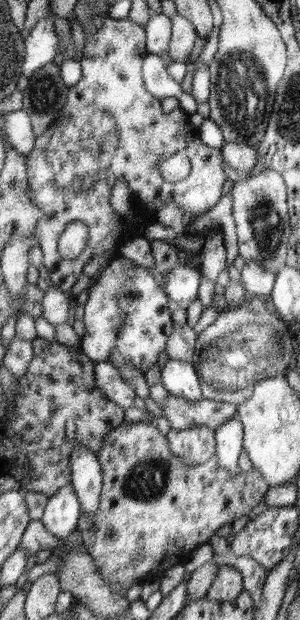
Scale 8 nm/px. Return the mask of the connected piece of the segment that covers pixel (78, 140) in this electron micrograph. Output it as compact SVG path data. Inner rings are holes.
M110 18L105 21L105 25L102 26L97 33L92 34L92 38L88 38L88 43L85 43L84 51L82 51L82 60L79 62L82 66L82 77L81 80L75 84L74 86L69 87L67 97L66 97L66 104L64 104L63 114L61 115L60 119L54 119L56 121L53 128L46 130L42 135L37 136L35 141L35 148L31 150L30 153L26 154L28 157L28 166L29 166L29 192L32 194L33 201L44 211L45 215L41 219L40 223L37 224L36 232L34 233L34 237L38 241L40 241L41 250L44 253L44 267L47 269L48 275L50 276L51 282L56 287L59 287L62 291L70 291L71 287L78 281L80 275L82 275L84 266L86 266L92 260L92 250L100 243L100 241L104 241L114 228L116 227L116 223L119 221L120 217L123 217L122 223L124 226L127 227L127 235L122 236L122 243L135 237L138 237L137 233L140 233L141 236L144 235L144 229L150 223L153 223L153 215L151 213L156 208L161 208L164 204L168 203L169 201L176 202L186 213L194 214L196 217L199 215L205 214L207 211L210 211L218 201L220 201L220 197L222 197L222 187L224 187L224 183L226 183L226 172L224 172L224 160L223 155L220 150L214 150L211 147L208 147L206 144L200 141L199 136L199 128L196 128L190 122L190 115L186 114L186 111L177 108L172 111L172 113L168 113L165 115L162 109L161 100L158 98L154 98L153 95L149 92L148 88L144 82L144 61L145 57L148 56L149 50L148 47L145 45L146 35L145 29L141 25L137 25L128 19L120 20L120 19L113 19ZM175 153L185 153L188 156L188 159L191 163L191 170L190 173L184 178L180 179L180 181L168 181L168 179L164 179L162 177L161 171L157 170L157 163L161 161L161 159L168 159L171 155ZM118 177L124 177L126 179L126 183L128 183L128 187L131 191L131 199L132 199L132 212L136 213L139 218L139 222L137 222L136 229L130 228L130 224L124 216L119 215L118 213L114 213L112 211L112 207L110 207L110 191L112 191L112 187L114 187L114 181L118 179ZM82 221L85 222L86 225L89 226L89 239L86 247L78 257L78 259L74 259L72 261L66 261L64 258L61 257L60 252L58 250L58 243L61 237L61 233L65 231L66 227L70 225L70 223Z

